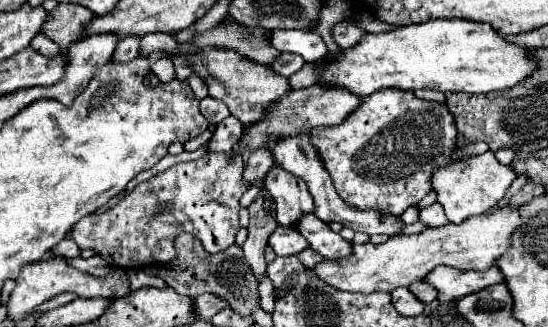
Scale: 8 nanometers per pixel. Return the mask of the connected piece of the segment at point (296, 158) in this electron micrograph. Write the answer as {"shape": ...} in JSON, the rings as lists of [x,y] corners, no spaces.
{"shape":[[[300,132],[296,136],[286,136],[284,140],[270,140],[270,152],[274,156],[274,160],[284,168],[288,170],[290,174],[302,178],[314,198],[314,204],[316,204],[316,216],[324,222],[340,222],[342,226],[348,226],[356,232],[366,232],[366,234],[388,234],[388,236],[396,236],[400,234],[400,230],[406,226],[402,222],[400,216],[394,216],[394,214],[384,214],[380,210],[360,210],[356,206],[350,206],[348,202],[344,202],[334,186],[332,186],[332,180],[330,180],[330,174],[326,172],[324,164],[320,164],[320,156],[318,156],[318,150],[312,146],[310,142],[310,136],[306,132]]]}

